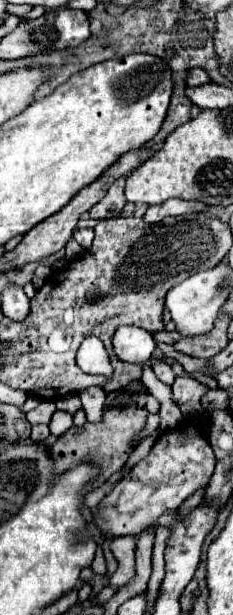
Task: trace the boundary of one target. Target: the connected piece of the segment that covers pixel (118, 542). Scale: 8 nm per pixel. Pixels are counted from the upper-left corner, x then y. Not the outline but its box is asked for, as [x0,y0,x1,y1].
[109,537,135,589]

